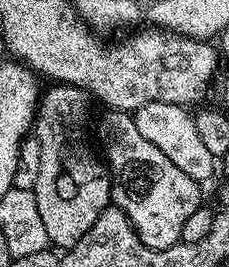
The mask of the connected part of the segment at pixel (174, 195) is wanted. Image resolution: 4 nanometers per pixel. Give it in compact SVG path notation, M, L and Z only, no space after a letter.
M119 109L105 111L101 122L97 125L97 137L101 140L102 151L100 150L100 152L103 154L103 160L109 166L111 178L109 195L112 204L119 206L123 215L127 215L127 219L133 224L139 235L139 239L143 239L143 243L147 243L147 247L166 249L178 244L183 235L183 226L187 223L187 218L194 211L202 208L202 186L199 182L191 179L191 175L187 175L187 171L179 171L179 167L175 167L175 163L171 163L171 159L167 159L167 155L163 155L163 151L159 151L159 147L155 147L155 143L151 143L151 139L143 139L143 135L139 135L139 127L135 127L133 118L128 112Z

